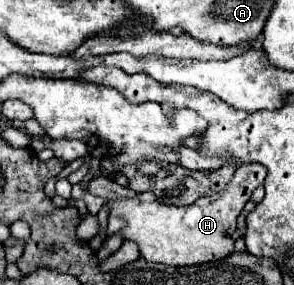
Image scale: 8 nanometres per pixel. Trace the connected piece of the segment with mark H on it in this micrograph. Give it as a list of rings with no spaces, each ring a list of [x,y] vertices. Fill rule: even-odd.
[[[244,163],[236,167],[232,181],[224,189],[214,195],[202,197],[188,207],[162,205],[152,193],[136,193],[134,197],[106,201],[106,207],[108,215],[118,217],[126,223],[126,227],[118,231],[122,241],[134,241],[146,261],[172,267],[208,263],[212,259],[222,259],[234,251],[234,239],[230,237],[230,231],[236,229],[236,217],[248,203],[252,191],[264,183],[264,177],[264,165]]]

